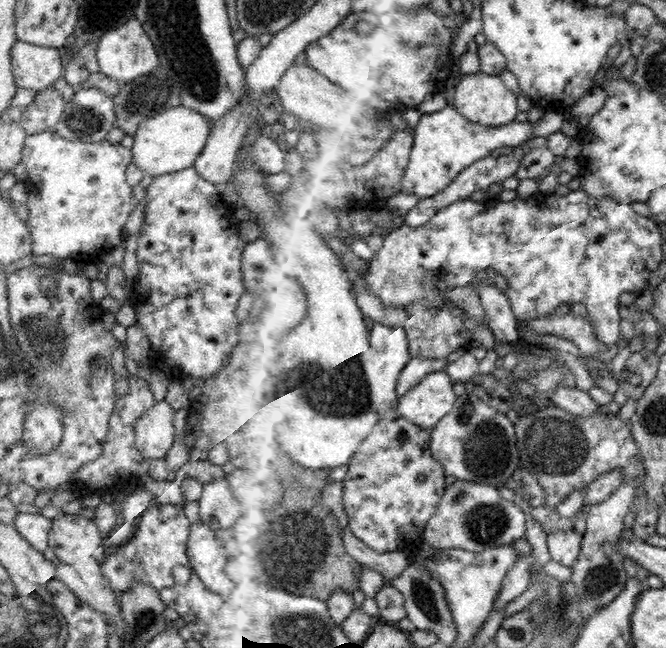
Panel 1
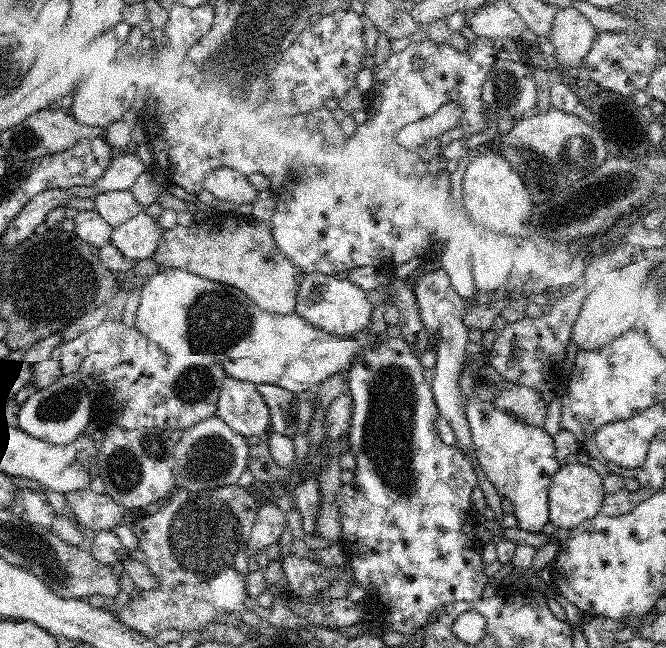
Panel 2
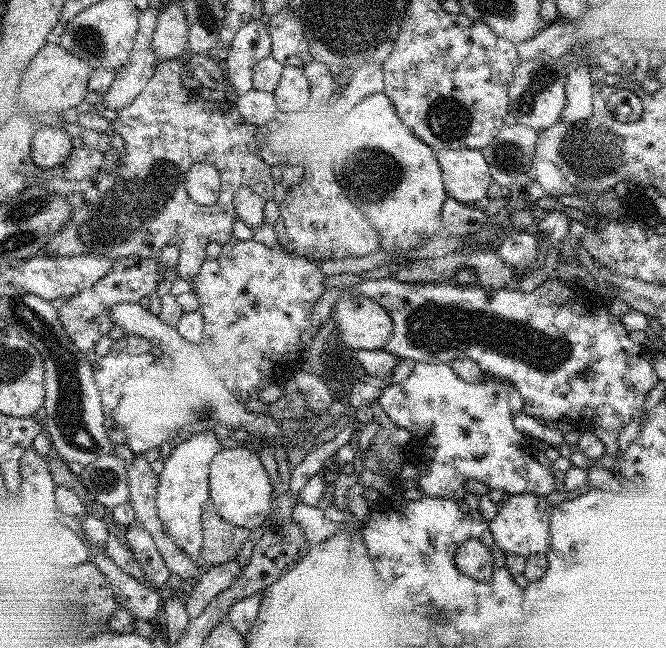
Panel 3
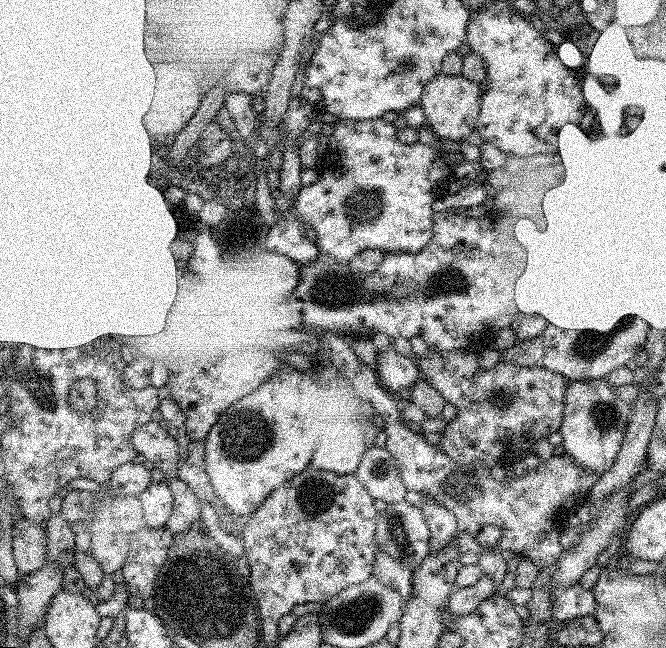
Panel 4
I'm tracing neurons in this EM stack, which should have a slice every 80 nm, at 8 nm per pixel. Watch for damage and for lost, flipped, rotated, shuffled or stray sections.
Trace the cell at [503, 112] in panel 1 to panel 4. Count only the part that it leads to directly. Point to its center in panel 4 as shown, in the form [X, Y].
[454, 104]

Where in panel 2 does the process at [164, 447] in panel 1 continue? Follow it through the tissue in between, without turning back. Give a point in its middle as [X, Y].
[228, 187]

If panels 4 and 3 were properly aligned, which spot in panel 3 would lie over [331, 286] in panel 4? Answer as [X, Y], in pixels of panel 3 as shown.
[432, 330]

